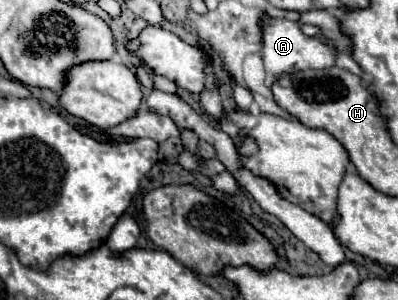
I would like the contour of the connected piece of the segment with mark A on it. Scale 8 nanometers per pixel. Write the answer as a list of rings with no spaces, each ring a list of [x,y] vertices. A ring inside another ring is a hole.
[[[265,17],[263,29],[263,61],[267,69],[267,87],[275,81],[279,73],[291,73],[301,69],[325,69],[335,63],[335,47],[319,41],[317,37],[307,37],[301,31],[299,21],[291,21],[287,17]]]

